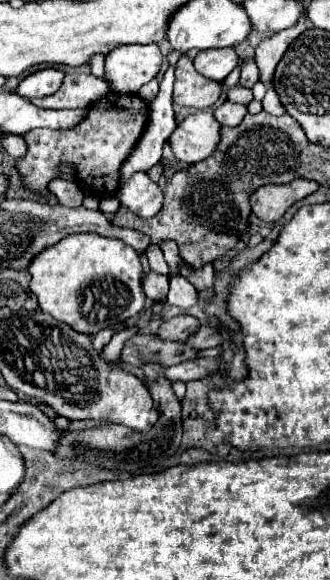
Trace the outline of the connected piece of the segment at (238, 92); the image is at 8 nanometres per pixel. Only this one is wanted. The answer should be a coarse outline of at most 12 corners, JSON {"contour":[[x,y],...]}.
{"contour":[[233,87],[227,91],[227,101],[249,105],[251,89]]}

